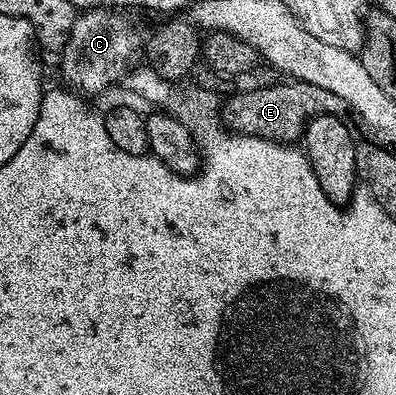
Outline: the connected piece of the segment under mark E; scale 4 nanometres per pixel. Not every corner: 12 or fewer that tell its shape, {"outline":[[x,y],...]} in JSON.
{"outline":[[297,81],[220,107],[235,135],[293,144],[306,120],[346,119],[348,101]]}

